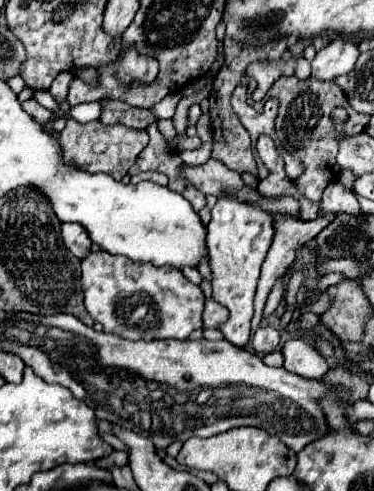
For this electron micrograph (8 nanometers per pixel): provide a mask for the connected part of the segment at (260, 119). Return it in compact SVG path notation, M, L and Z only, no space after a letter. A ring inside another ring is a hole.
M238 86L234 90L234 94L232 94L232 108L234 108L236 116L240 118L242 126L250 132L252 144L257 144L258 138L262 134L266 134L266 136L271 137L276 145L278 145L278 137L274 128L278 100L266 100L262 112L258 112L258 110L254 110L254 106L248 100L246 86Z

